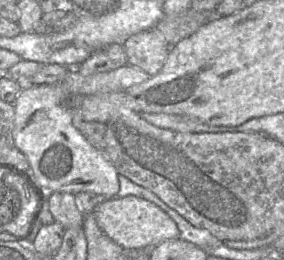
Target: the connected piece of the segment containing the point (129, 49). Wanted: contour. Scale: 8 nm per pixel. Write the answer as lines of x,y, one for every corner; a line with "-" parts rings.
155,28
133,34
124,43
128,64
141,68
151,77
162,69
169,49
163,34

